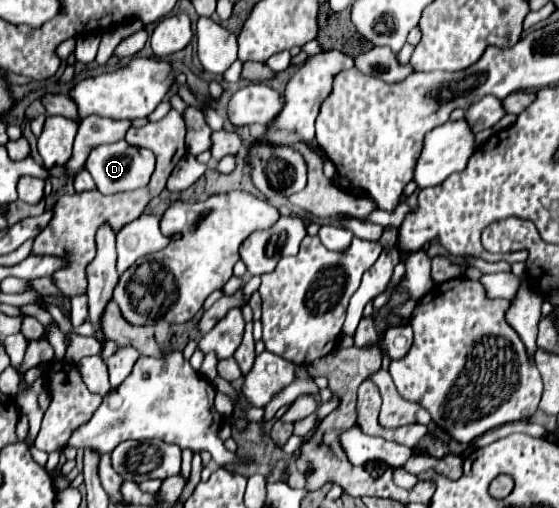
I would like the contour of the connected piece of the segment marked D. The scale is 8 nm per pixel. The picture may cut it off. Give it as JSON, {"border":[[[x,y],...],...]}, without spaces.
{"border":[[[122,139],[112,145],[100,145],[100,147],[92,149],[84,167],[94,177],[94,183],[102,195],[114,195],[114,193],[134,191],[134,189],[146,187],[152,173],[154,173],[154,163],[156,163],[154,153],[150,153],[148,149],[128,145],[126,139]]]}

